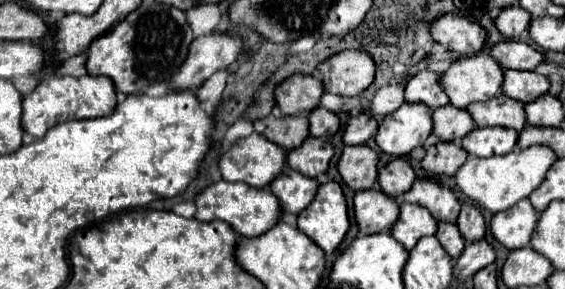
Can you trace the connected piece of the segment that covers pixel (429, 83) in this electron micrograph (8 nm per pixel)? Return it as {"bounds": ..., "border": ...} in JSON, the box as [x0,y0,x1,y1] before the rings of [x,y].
{"bounds":[405,71,449,109],"border":[[[419,71],[405,85],[405,101],[421,103],[429,109],[437,109],[449,103],[449,97],[443,93],[439,85],[439,77],[433,71]]]}

